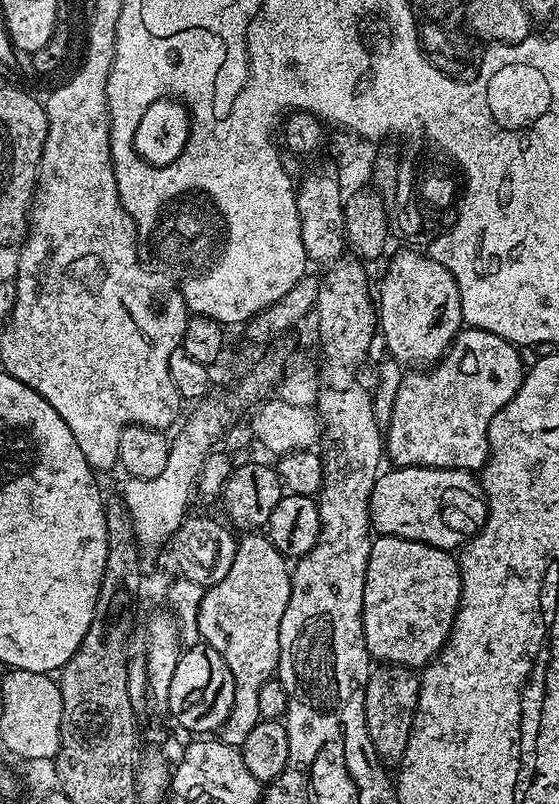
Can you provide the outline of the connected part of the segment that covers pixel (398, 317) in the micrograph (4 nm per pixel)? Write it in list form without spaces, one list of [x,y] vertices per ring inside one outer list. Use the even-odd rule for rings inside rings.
[[[400,252],[388,264],[388,273],[380,284],[378,292],[378,332],[384,336],[387,355],[400,361],[404,366],[431,366],[444,357],[452,347],[452,340],[460,333],[464,324],[462,302],[458,282],[431,256],[420,252]]]

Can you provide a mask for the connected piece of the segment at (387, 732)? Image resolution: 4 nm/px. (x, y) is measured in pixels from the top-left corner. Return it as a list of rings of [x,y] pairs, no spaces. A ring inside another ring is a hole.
[[[381,663],[369,671],[364,691],[366,730],[370,734],[370,742],[374,742],[374,750],[381,764],[399,765],[402,754],[406,754],[406,742],[410,742],[419,693],[420,677],[413,669],[400,664]]]

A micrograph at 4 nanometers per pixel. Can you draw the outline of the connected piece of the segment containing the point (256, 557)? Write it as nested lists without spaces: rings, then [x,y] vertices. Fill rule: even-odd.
[[[244,534],[239,537],[234,560],[230,565],[230,570],[226,573],[226,578],[209,587],[204,593],[201,605],[198,606],[196,622],[199,639],[203,643],[213,646],[233,644],[234,647],[240,648],[240,668],[238,664],[232,670],[234,706],[224,724],[218,729],[218,739],[226,746],[240,749],[242,742],[250,734],[250,730],[254,726],[258,726],[261,719],[258,710],[258,694],[262,691],[262,686],[266,686],[266,682],[276,675],[278,654],[280,653],[278,650],[278,630],[280,629],[280,619],[286,610],[286,602],[290,600],[291,585],[292,574],[289,561],[272,545],[272,541],[268,539],[267,535]]]

